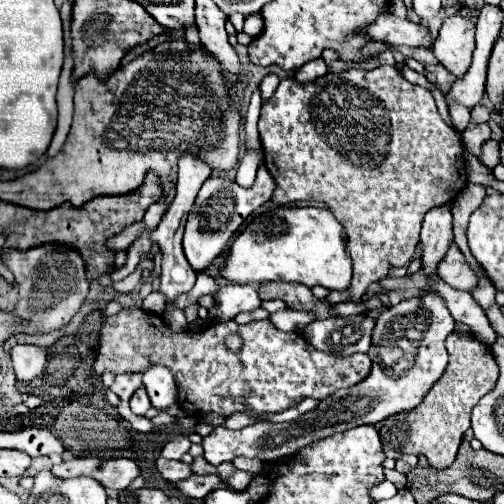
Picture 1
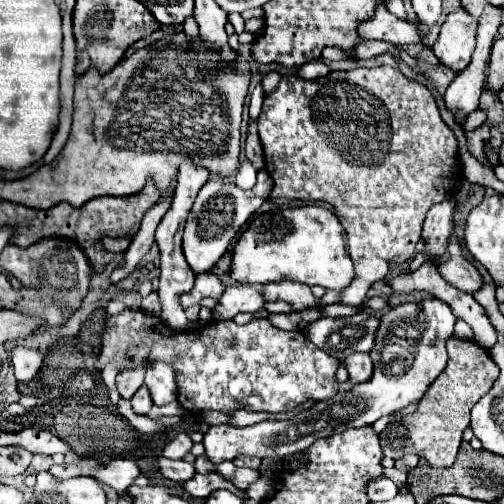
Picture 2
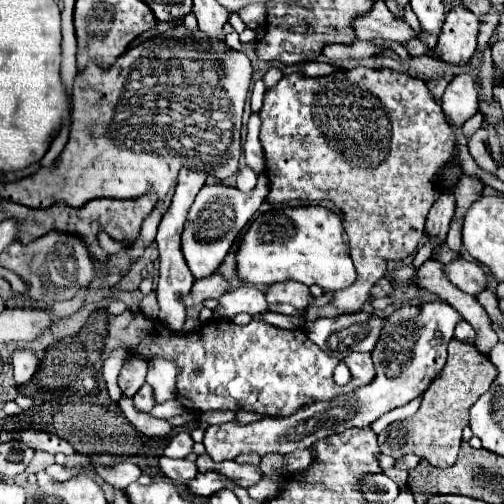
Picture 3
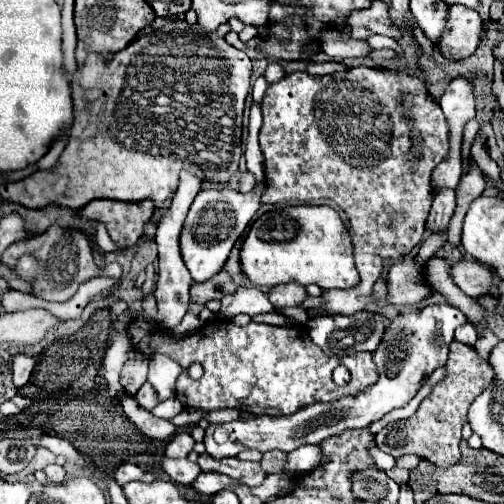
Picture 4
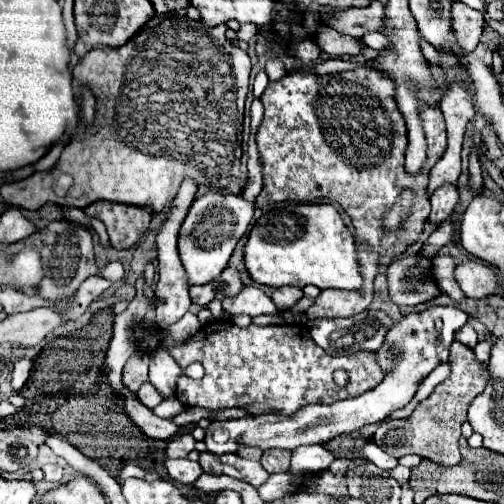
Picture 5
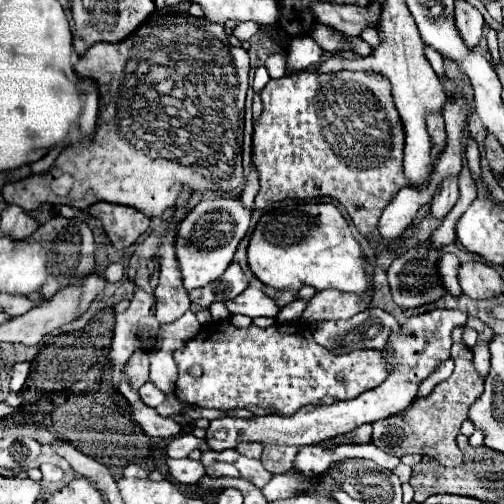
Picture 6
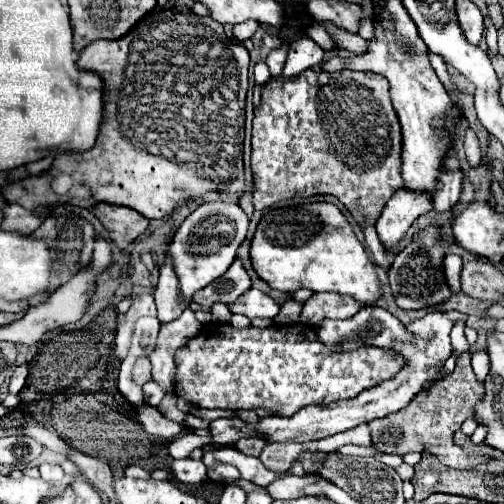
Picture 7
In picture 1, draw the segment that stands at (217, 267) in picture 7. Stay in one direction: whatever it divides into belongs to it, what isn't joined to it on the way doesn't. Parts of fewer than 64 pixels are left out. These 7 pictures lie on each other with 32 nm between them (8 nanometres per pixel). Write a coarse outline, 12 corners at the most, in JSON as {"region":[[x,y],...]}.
{"region":[[260,166],[250,188],[210,176],[188,214],[184,252],[200,272],[272,198]]}

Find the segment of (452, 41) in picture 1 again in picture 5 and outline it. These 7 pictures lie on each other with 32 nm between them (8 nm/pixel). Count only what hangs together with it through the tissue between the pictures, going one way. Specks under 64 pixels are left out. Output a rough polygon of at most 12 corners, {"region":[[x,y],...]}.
{"region":[[454,2],[452,34],[464,54],[478,46],[482,14]]}

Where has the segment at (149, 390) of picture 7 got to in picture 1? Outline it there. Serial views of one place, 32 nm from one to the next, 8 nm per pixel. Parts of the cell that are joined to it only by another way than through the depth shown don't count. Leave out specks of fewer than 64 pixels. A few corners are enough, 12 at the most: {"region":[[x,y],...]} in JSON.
{"region":[[142,386],[132,394],[130,408],[144,416],[150,400]]}

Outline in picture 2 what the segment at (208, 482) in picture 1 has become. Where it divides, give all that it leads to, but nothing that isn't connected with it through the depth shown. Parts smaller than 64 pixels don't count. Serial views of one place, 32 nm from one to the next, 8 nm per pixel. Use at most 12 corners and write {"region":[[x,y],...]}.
{"region":[[194,474],[184,490],[208,498],[218,488],[236,488],[220,474]]}

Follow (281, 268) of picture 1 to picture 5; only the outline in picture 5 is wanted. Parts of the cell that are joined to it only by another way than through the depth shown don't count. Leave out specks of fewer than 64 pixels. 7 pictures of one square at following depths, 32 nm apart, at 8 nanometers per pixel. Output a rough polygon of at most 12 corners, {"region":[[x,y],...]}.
{"region":[[330,204],[264,212],[244,266],[256,284],[362,284]]}

